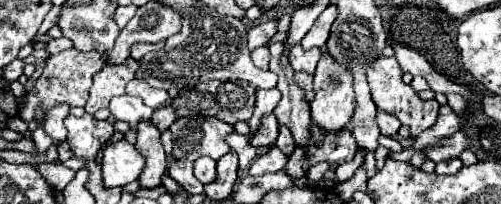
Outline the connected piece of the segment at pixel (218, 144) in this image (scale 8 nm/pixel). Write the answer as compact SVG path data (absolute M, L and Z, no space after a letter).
M178 118L170 126L174 134L174 158L198 160L200 156L210 156L212 160L220 160L230 152L226 144L226 136L234 132L234 128L218 118Z

